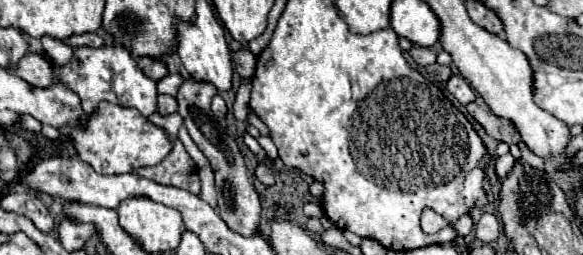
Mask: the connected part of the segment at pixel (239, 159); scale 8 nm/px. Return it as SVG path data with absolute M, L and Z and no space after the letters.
M187 79L177 93L179 115L183 117L191 139L197 143L197 147L211 163L211 169L215 173L215 189L217 189L221 219L229 225L229 229L241 235L251 235L257 231L257 223L259 223L259 213L261 213L259 195L247 175L247 167L245 167L243 155L239 153L237 143L221 127L215 125L215 119L211 113L211 99L215 93L217 93L217 87L213 83L199 83L195 79Z

